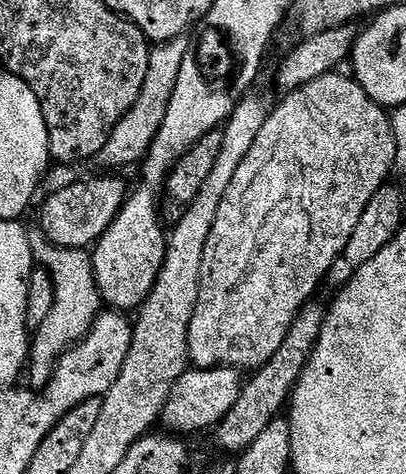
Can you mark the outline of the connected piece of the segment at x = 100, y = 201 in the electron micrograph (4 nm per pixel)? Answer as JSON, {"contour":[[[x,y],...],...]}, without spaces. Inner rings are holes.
{"contour":[[[104,174],[93,180],[80,178],[66,190],[49,195],[40,208],[40,224],[45,236],[60,248],[91,249],[106,230],[114,222],[114,218],[122,210],[125,200],[128,199],[129,185],[119,180],[119,175]]]}

